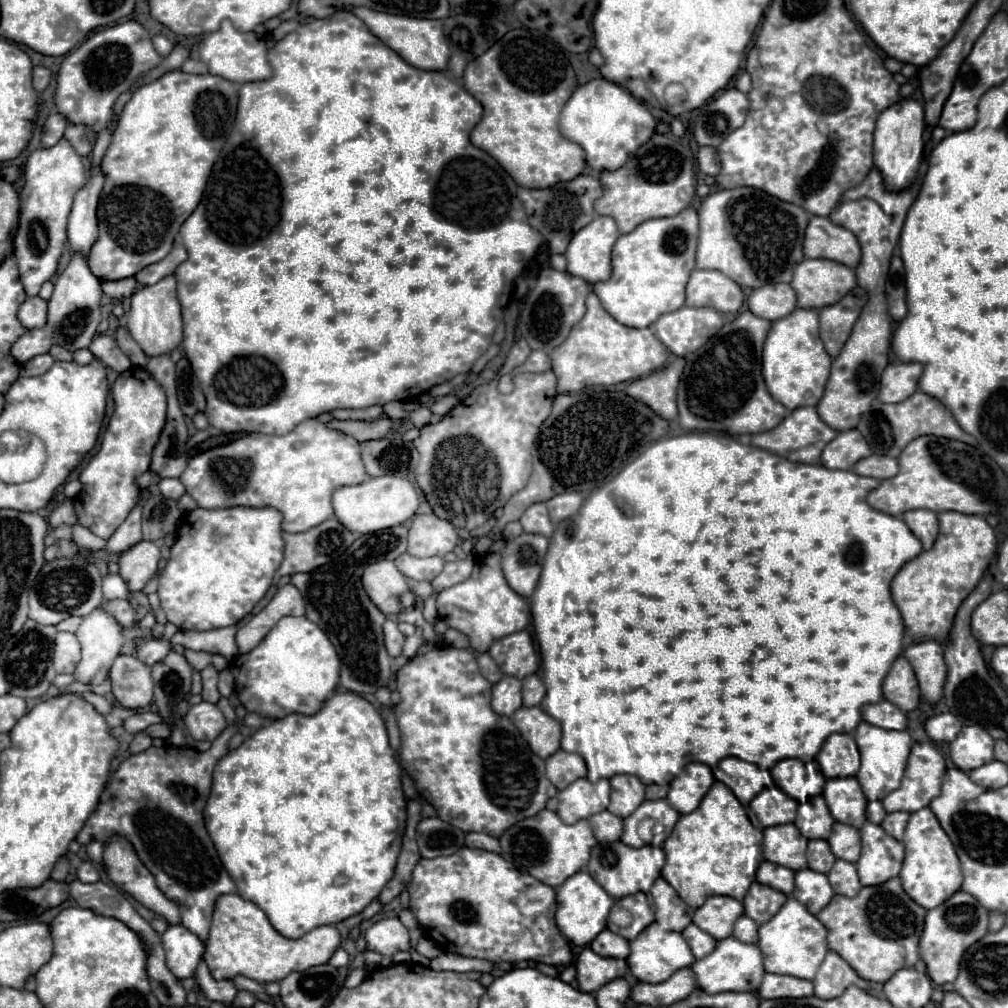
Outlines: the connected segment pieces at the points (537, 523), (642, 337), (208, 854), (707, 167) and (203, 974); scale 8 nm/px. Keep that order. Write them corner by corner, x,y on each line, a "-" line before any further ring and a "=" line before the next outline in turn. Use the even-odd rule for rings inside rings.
534,503
534,505
530,505
524,511
524,515
520,517
520,523
522,523
524,533
538,533
538,535
550,537
552,531
554,531
554,525
550,523
550,517
548,517
546,503
=
594,293
586,299
586,315
572,327
568,339
552,353
552,371
558,379
558,393
580,391
588,385
616,385
640,379
660,369
668,359
668,349
656,339
652,329
632,329
608,315
=
247,713
245,718
240,723
228,725
204,753
194,749
178,751
150,747
122,761
110,777
98,809
76,837
80,845
90,841
108,843
112,837
130,841
142,863
154,873
162,893
180,907
182,925
198,935
200,941
208,939
216,899
224,893
236,893
236,885
222,867
212,839
206,833
202,807
210,795
214,765
228,753
230,737
238,733
240,725
247,723
248,726
249,723
249,727
260,728
265,720
255,713
=
700,147
698,151
698,167
704,175
712,175
716,177
720,173
720,163
718,163
718,155
714,147
=
204,961
198,965
194,979
196,979
198,991
200,991
206,999
210,999
210,1001
220,1001
220,1003
224,1003
224,1005
230,1005
230,1003
234,1001
236,993
238,993
232,981
216,981
216,979
210,975
210,971
208,971
208,967
206,967

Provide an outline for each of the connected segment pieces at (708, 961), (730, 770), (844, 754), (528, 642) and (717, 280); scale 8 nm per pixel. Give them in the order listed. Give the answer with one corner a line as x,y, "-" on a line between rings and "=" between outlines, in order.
726,937
718,941
716,949
706,955
704,959
698,959
692,967
696,973
696,983
702,987
706,993
722,993
722,991
750,991
756,993
762,977
764,977
764,965
762,965
762,953
756,945
742,943
734,937
=
736,757
722,759
714,769
714,777
728,785
742,805
748,805
758,791
774,785
770,771
=
834,733
830,735
818,757
816,757
820,771
824,777
850,777
858,773
860,767
860,755
856,741
850,733
=
518,631
494,641
488,653
506,675
514,675
518,679
524,679
538,669
538,655
528,631
=
694,269
686,285
688,307
714,307
722,313
738,313
744,303
742,289
724,273

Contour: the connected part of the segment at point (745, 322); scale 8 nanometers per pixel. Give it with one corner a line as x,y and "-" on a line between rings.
742,311
736,315
734,321
726,323
704,347
688,355
678,385
678,421
684,429
688,431
712,429
716,433
722,431
728,435
744,435
744,433
752,435
774,429
788,415
788,409
782,407
782,403
774,401
772,395
766,391
762,379
760,355
762,355
762,343
766,339
766,327
770,327
770,321
758,319
750,311

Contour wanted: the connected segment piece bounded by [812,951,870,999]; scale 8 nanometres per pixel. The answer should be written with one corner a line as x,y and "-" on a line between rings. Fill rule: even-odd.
828,951
826,959
822,961
816,977
812,979
814,983
814,995
820,999
834,999
842,995
842,991
852,983
862,989
866,989
870,983
858,977
858,973
834,951

